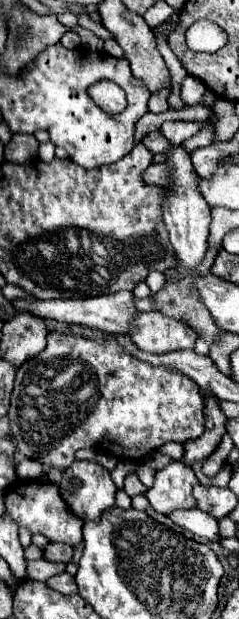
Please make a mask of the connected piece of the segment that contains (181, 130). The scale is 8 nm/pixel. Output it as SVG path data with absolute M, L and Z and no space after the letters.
M217 116L209 118L207 122L163 122L161 132L165 134L165 138L169 138L173 144L181 144L183 140L191 138L195 132L199 132L205 124L213 124L217 122Z

